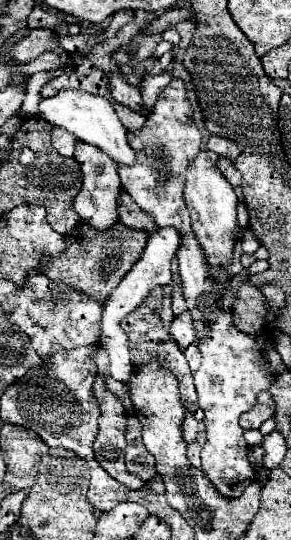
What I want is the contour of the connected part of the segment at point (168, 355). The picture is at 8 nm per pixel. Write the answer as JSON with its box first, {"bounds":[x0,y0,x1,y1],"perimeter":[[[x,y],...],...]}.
{"bounds":[122,287,204,421],"perimeter":[[[162,287],[152,289],[152,291],[148,293],[146,301],[144,301],[138,309],[134,309],[134,311],[122,321],[122,329],[126,331],[128,341],[130,341],[132,363],[134,363],[134,365],[140,365],[142,361],[146,361],[146,359],[150,359],[150,357],[158,357],[164,365],[168,365],[168,369],[170,369],[170,371],[178,377],[178,381],[180,381],[180,395],[182,395],[184,407],[186,407],[190,413],[194,413],[194,417],[196,417],[198,421],[202,421],[202,419],[204,419],[204,413],[202,413],[202,409],[200,409],[198,403],[196,403],[198,395],[196,395],[196,389],[194,389],[194,383],[192,383],[192,373],[190,373],[188,361],[186,361],[184,353],[178,349],[176,341],[170,339],[170,335],[166,333],[166,329],[162,327],[162,321],[160,321],[160,305],[162,305],[162,299],[164,299]]]}

